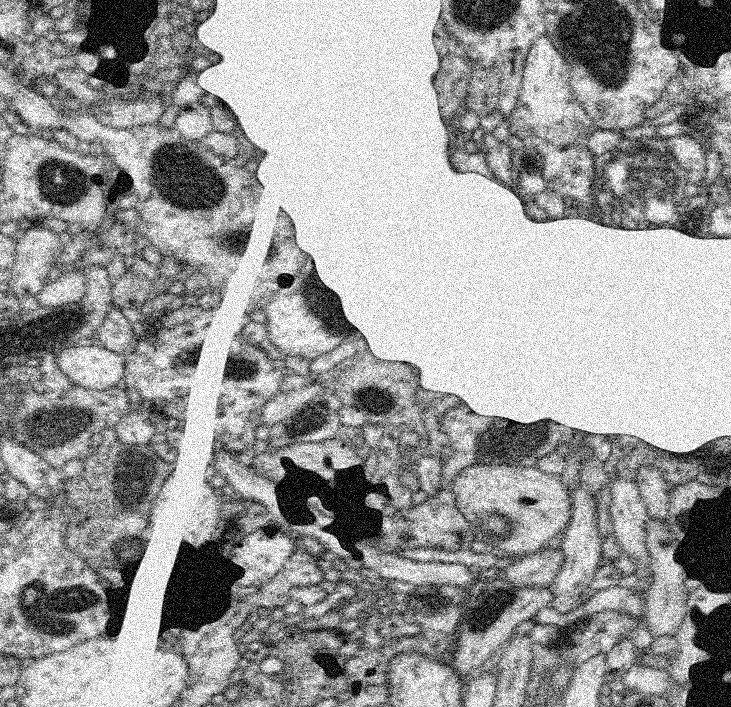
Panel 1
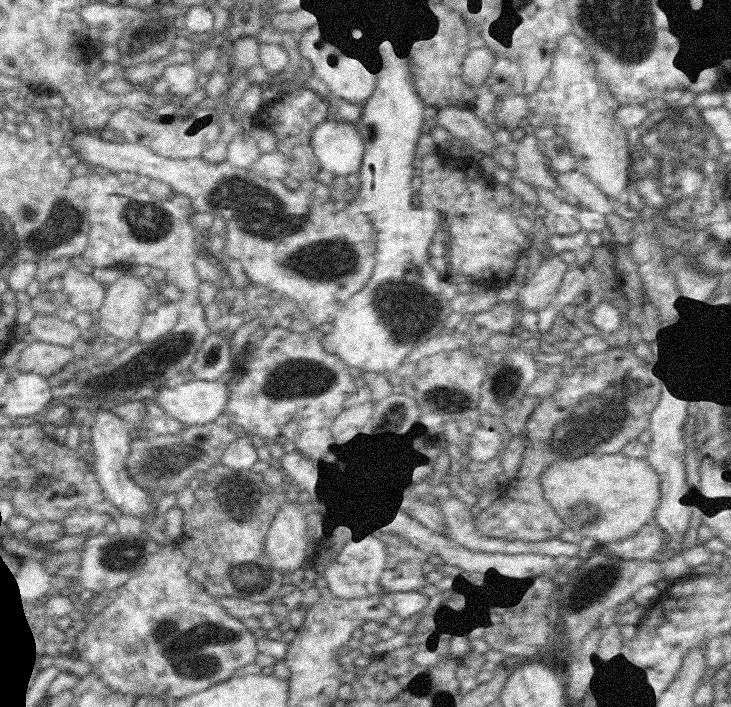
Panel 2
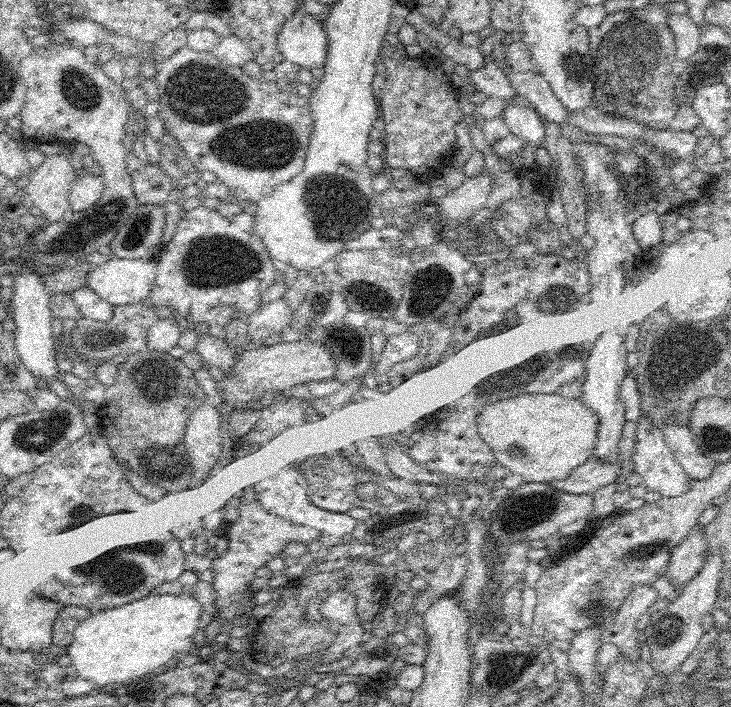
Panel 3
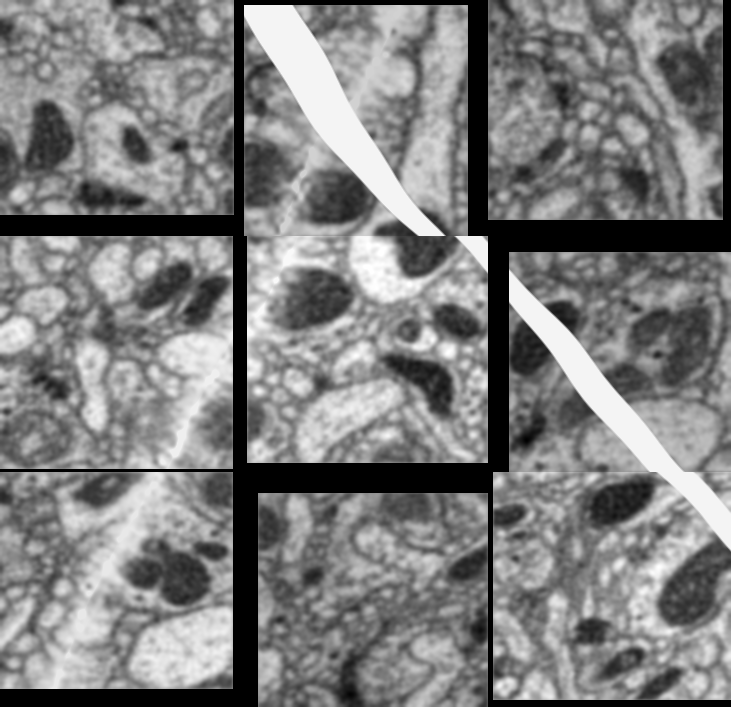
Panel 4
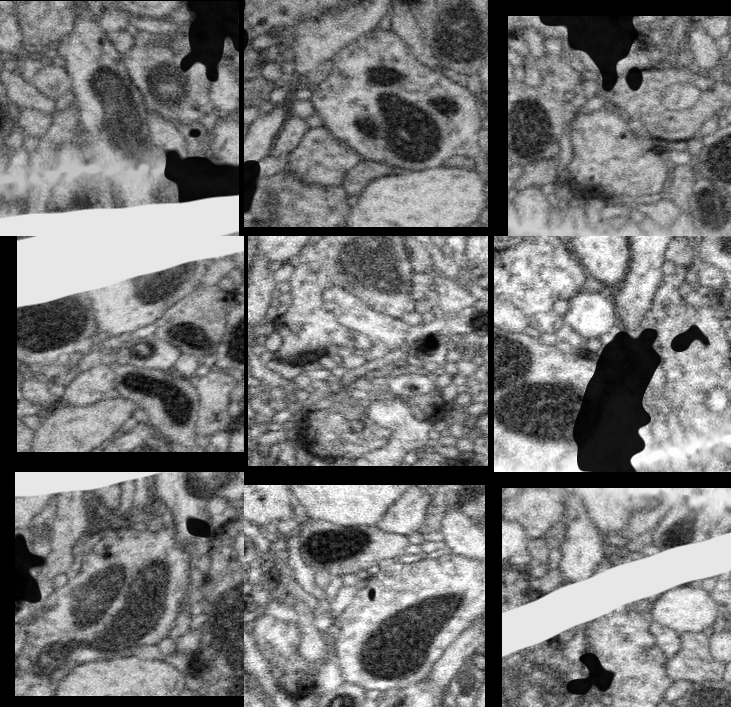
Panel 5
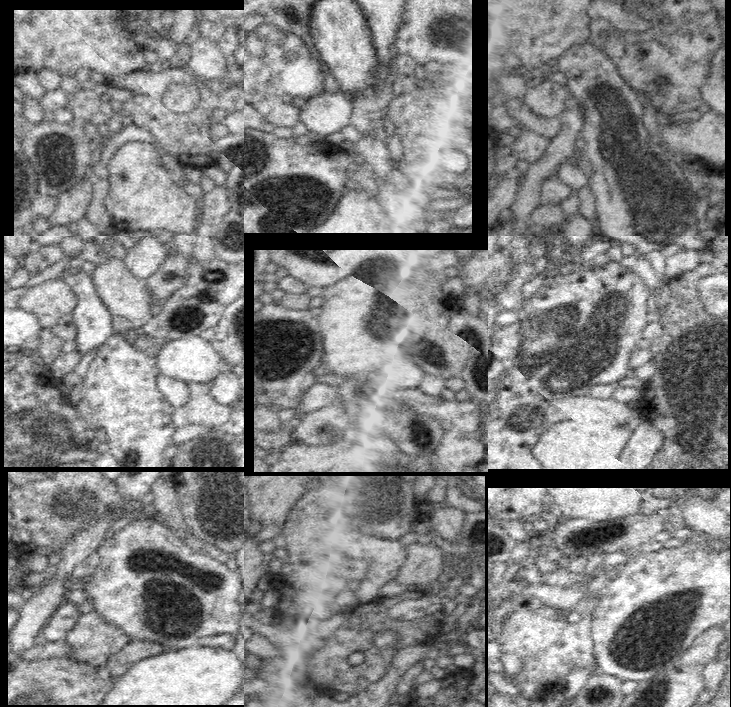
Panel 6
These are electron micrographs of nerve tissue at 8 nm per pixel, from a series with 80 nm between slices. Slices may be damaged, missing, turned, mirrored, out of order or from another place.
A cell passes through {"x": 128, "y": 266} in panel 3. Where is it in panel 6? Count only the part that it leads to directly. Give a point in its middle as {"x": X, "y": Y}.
{"x": 194, "y": 361}

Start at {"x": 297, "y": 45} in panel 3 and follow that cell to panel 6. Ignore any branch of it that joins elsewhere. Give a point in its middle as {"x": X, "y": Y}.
{"x": 329, "y": 113}

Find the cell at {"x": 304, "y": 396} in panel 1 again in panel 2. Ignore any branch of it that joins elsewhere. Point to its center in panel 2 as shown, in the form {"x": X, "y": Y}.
{"x": 347, "y": 427}

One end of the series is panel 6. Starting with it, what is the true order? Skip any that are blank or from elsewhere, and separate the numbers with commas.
6, 5, 4, 3, 2, 1

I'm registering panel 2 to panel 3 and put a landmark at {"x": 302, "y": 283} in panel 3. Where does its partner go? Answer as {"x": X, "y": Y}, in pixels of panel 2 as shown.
{"x": 381, "y": 394}

